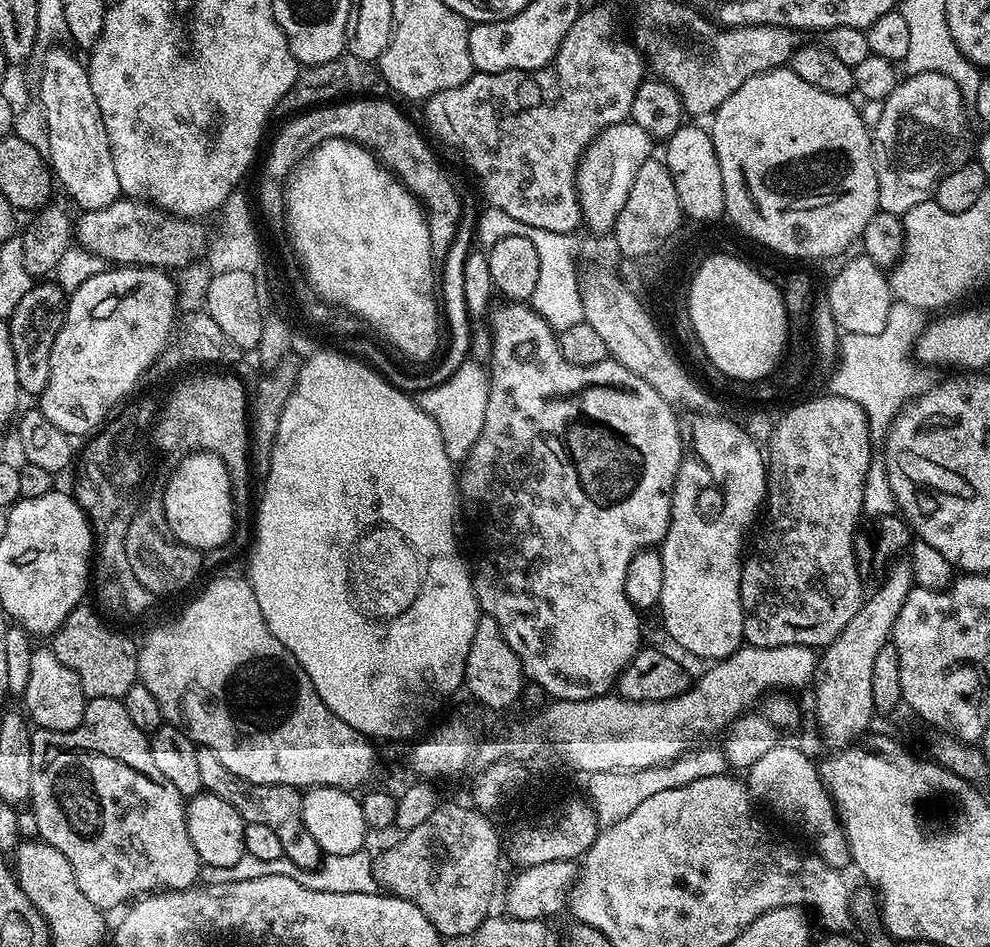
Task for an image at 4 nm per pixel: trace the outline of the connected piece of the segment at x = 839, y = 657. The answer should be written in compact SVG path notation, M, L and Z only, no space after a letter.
M904 562L893 563L883 577L880 589L876 593L869 595L864 604L850 618L850 623L846 625L846 630L834 638L834 642L828 645L819 653L816 661L816 674L814 677L814 689L816 688L816 720L820 723L820 732L824 735L824 740L836 750L843 749L845 746L861 739L869 731L868 723L874 717L872 706L872 687L870 678L874 675L874 657L878 655L878 650L886 646L892 639L892 627L898 618L898 610L902 610L902 602L911 594L914 581L912 577L911 563Z

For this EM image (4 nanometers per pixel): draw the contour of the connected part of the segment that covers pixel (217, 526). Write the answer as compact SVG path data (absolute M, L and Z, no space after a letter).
M190 452L176 466L168 485L162 489L162 501L166 522L177 540L195 550L216 549L231 541L238 518L235 516L230 478L222 458L212 452Z

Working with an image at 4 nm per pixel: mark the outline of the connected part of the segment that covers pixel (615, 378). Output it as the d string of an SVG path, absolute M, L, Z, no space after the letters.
M504 302L501 308L493 307L490 312L490 327L492 333L492 358L490 361L490 371L488 374L488 401L486 402L486 422L482 422L482 434L478 434L478 442L474 442L474 446L470 450L467 460L463 461L461 471L458 476L458 488L468 500L473 500L480 507L480 516L484 519L484 556L488 560L480 560L474 564L472 572L472 585L476 591L476 600L480 603L480 611L483 615L494 618L494 622L498 622L498 626L502 630L502 638L506 638L506 642L510 642L510 650L514 650L514 654L518 654L520 665L524 668L525 677L531 683L539 686L545 694L545 697L552 700L589 700L595 696L603 696L609 691L610 685L619 676L620 672L629 664L636 653L642 647L640 641L640 616L641 613L632 605L630 598L626 598L626 570L630 566L630 562L634 558L634 554L638 554L644 548L656 548L664 541L664 535L668 529L668 523L672 521L670 518L670 510L672 509L672 491L676 485L676 475L680 469L680 462L684 459L684 442L680 439L681 421L676 420L677 409L673 405L668 404L662 398L662 394L658 394L658 390L654 390L654 386L650 386L646 382L642 382L642 378L638 378L638 374L634 374L630 370L626 370L626 366L622 366L614 359L606 359L602 362L594 362L594 366L574 366L574 362L566 362L566 358L562 358L560 350L560 342L557 333L548 325L548 321L542 319L536 313L536 309L528 302Z

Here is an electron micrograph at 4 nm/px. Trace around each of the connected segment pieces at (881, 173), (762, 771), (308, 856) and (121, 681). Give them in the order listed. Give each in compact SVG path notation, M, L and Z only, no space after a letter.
M923 72L917 76L901 79L896 89L883 101L880 117L876 120L876 128L871 129L872 157L874 158L874 174L878 174L878 202L880 211L903 217L910 206L918 206L918 202L926 202L936 195L938 182L946 178L958 166L969 163L974 152L974 144L968 141L968 116L964 113L963 104L966 98L958 90L958 86L950 79L937 72Z
M784 742L768 748L766 754L755 762L747 773L746 783L749 787L749 793L760 803L764 802L776 813L782 816L788 816L802 822L805 832L814 842L813 849L817 855L820 855L824 861L832 868L845 869L851 863L851 856L846 842L844 827L836 813L835 804L832 796L829 795L824 781L820 777L819 767L798 748L786 746Z
M198 747L198 775L202 778L204 791L218 794L225 802L230 802L238 814L242 814L245 824L258 822L261 826L270 826L274 834L282 841L284 859L299 868L319 868L322 853L318 842L310 830L306 830L306 822L302 822L302 792L294 786L281 784L251 784L226 770L222 762L218 762L218 754L209 748Z
M95 607L92 608L75 608L62 622L59 630L52 633L50 647L62 666L78 674L78 682L82 682L85 697L118 700L123 698L132 684L137 683L138 644L130 637L115 632L110 625L103 624L100 621L101 613Z

